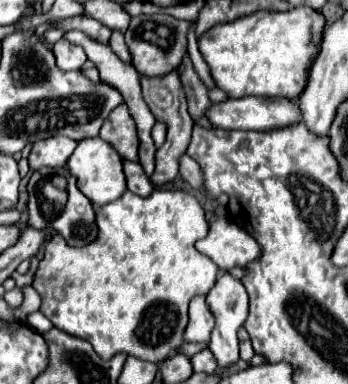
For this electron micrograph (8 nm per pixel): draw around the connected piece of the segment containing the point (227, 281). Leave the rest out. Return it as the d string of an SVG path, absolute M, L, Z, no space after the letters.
M224 272L206 300L216 318L208 348L220 366L228 366L238 360L236 332L248 316L248 292L240 280Z

